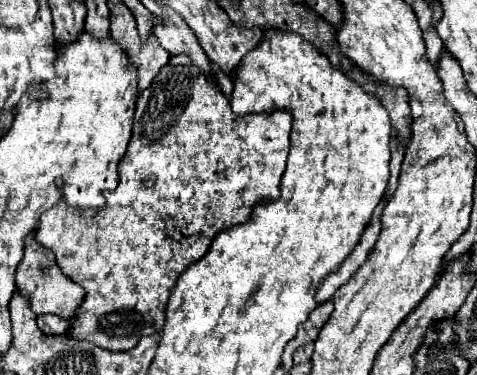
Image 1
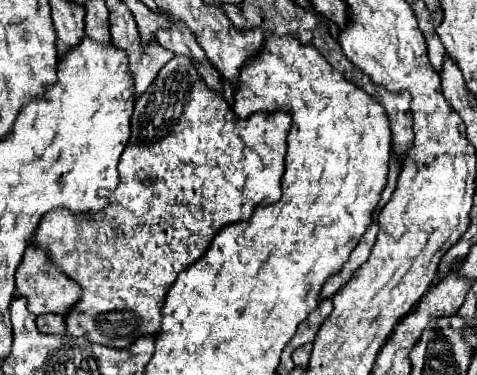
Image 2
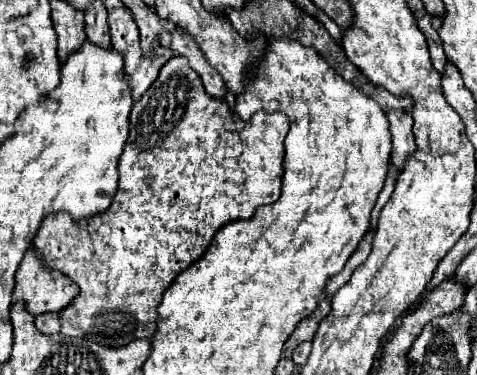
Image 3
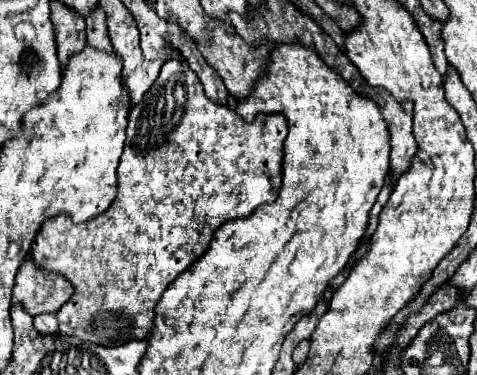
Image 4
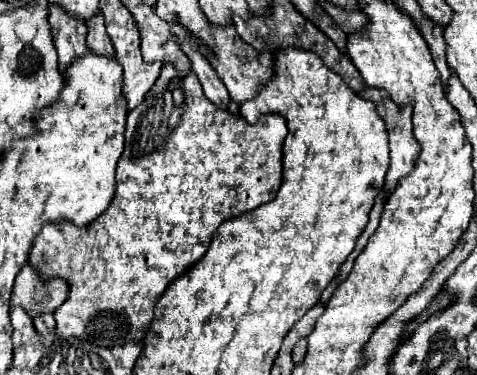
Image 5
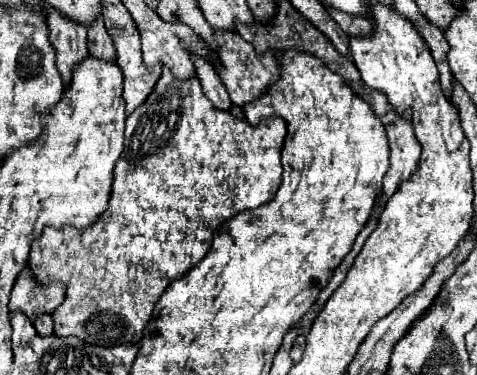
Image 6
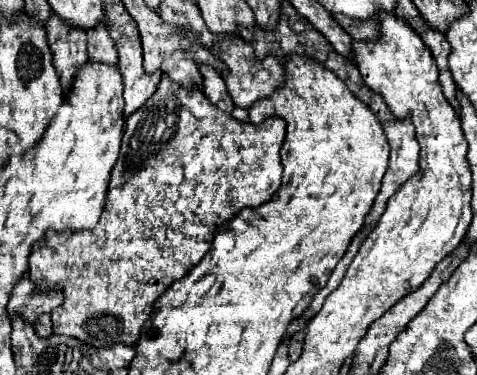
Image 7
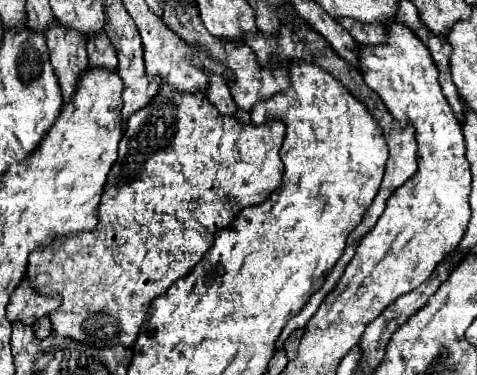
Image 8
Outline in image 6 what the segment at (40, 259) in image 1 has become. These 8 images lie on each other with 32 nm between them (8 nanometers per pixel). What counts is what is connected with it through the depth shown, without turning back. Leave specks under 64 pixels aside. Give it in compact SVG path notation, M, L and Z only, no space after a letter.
M24 268L24 272L18 274L16 284L12 288L10 296L10 310L14 312L20 308L30 320L36 320L36 316L44 312L54 312L66 298L66 286L60 282L52 282L50 286L42 286L32 276L30 268Z

